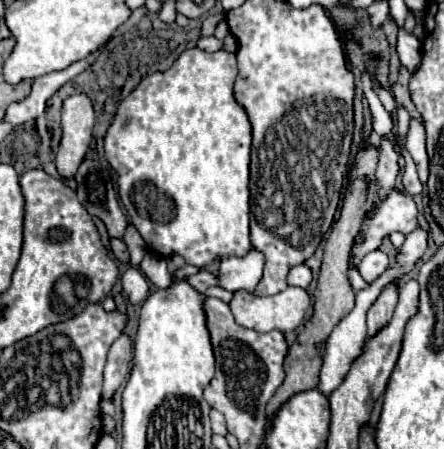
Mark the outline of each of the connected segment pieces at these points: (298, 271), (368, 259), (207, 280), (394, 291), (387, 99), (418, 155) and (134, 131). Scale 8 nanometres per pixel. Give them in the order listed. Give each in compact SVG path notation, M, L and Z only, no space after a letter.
M298 264L288 272L288 284L290 286L300 286L300 288L308 288L312 280L312 272L306 264Z
M378 248L378 250L368 252L368 254L360 260L358 270L360 270L360 274L362 274L362 278L364 278L366 282L374 282L388 266L390 266L388 254Z
M200 270L198 274L190 276L190 284L194 284L194 288L198 288L198 292L204 292L208 286L218 286L218 276L214 276L208 270Z
M394 280L382 288L380 296L368 310L368 336L372 336L374 332L378 332L378 328L390 322L390 316L394 314L396 308L396 300L398 300L398 282Z
M372 78L372 86L374 86L374 92L378 94L378 98L380 98L382 106L384 106L386 110L394 110L394 106L396 106L394 96L392 96L392 94L390 94L386 88L382 88L382 84L380 84L376 78Z
M410 118L410 126L408 126L408 132L406 132L404 148L412 156L412 160L416 164L416 170L418 170L418 178L425 185L426 180L428 180L428 156L426 156L426 144L424 142L426 142L426 136L424 136L422 120Z
M190 48L190 50L184 50L178 56L178 60L166 72L154 72L154 74L146 76L144 80L140 80L140 84L118 104L116 118L114 118L114 122L110 124L110 128L104 136L104 156L106 156L108 164L118 174L118 194L120 194L120 200L126 208L126 216L136 226L136 230L144 238L146 248L150 252L158 252L160 256L180 254L180 256L184 256L184 260L188 264L204 268L214 258L244 256L252 248L250 246L250 190L248 190L252 124L248 120L246 110L234 98L232 86L234 86L236 74L238 74L238 66L236 66L236 56L234 54L230 54L226 50L218 50L218 52L208 54L200 48Z

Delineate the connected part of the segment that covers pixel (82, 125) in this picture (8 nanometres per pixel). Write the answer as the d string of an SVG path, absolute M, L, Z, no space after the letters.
M74 94L62 108L62 142L56 154L56 168L62 178L72 178L90 150L94 130L94 108L86 94Z

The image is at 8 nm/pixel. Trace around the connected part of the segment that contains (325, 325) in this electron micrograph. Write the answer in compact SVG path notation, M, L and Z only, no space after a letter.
M366 146L354 158L354 164L352 164L350 174L348 174L350 186L348 186L346 196L342 200L340 218L332 226L330 236L326 240L324 260L322 260L322 268L320 268L320 276L318 276L318 288L316 288L316 300L314 300L314 314L304 324L304 328L298 334L296 344L290 348L290 354L286 356L286 362L284 362L286 380L276 390L276 394L272 396L272 400L266 406L266 418L268 420L274 418L274 414L280 410L280 406L284 402L288 402L288 398L292 398L298 392L312 390L320 384L320 368L322 368L322 360L324 360L326 340L330 338L330 332L336 328L336 324L350 312L350 308L354 308L354 292L350 288L346 268L348 268L350 250L352 250L354 240L356 240L356 236L362 228L362 220L364 220L368 208L372 208L372 202L374 202L374 196L376 196L376 178L374 178L376 164L378 164L378 150L374 146Z

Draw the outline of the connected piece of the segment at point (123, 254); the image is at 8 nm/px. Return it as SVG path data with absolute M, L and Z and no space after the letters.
M110 238L110 248L112 248L114 256L116 256L120 262L126 262L126 264L128 264L130 254L128 254L128 246L126 246L124 240L120 240L120 238Z

